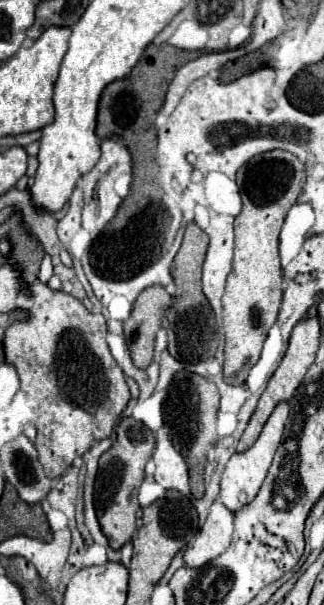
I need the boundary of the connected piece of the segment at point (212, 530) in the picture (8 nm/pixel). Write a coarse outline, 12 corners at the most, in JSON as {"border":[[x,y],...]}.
{"border":[[217,499],[185,549],[189,567],[203,567],[231,543],[233,513]]}

